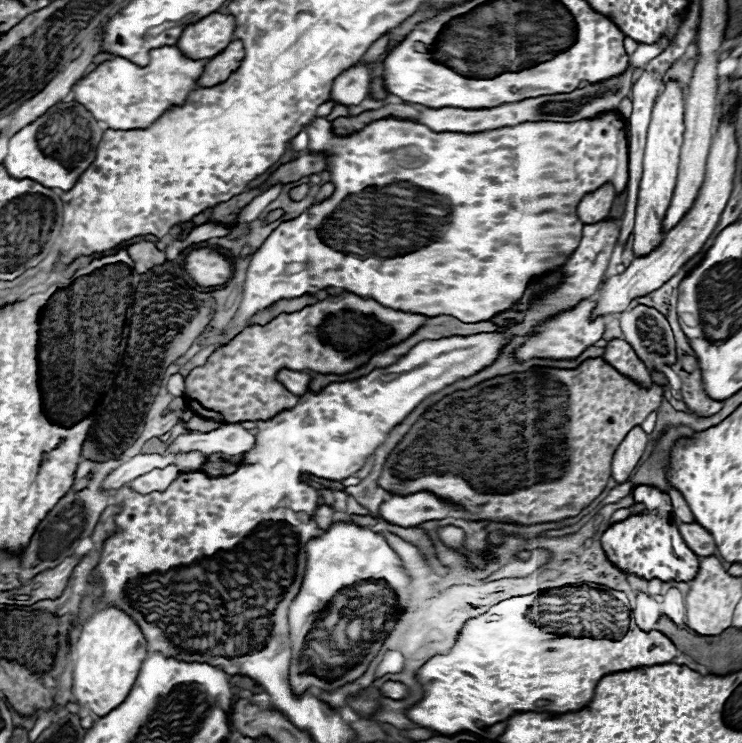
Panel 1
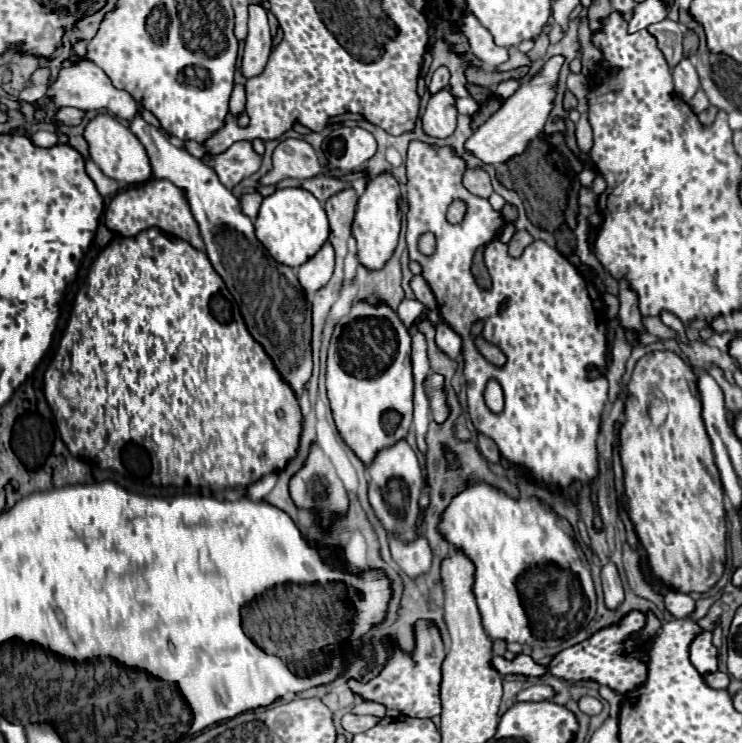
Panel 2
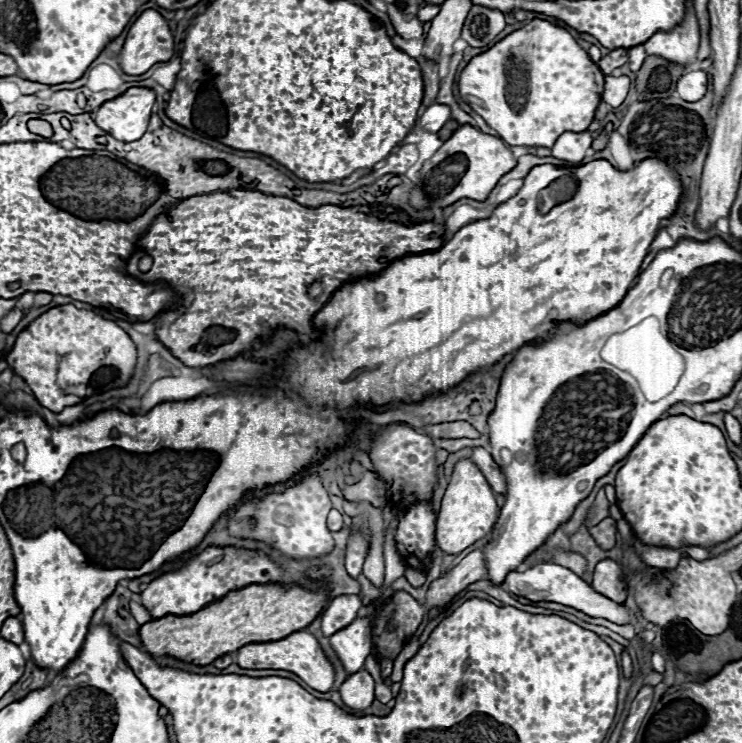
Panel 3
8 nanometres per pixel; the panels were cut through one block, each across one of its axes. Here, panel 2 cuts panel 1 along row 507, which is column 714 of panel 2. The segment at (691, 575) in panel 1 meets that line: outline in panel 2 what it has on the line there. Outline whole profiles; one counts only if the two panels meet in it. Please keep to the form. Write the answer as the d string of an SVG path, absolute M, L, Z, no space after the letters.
M702 632L690 646L690 660L694 668L706 676L718 668L718 650L712 644L712 632Z

